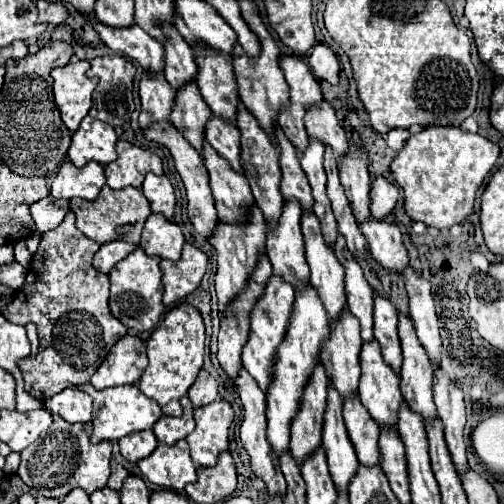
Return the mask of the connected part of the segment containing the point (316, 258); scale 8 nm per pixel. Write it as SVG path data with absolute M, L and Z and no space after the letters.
M303 212L301 230L305 236L307 264L311 268L311 286L317 290L329 318L335 322L347 306L343 266L335 258L335 252L325 244L317 216Z

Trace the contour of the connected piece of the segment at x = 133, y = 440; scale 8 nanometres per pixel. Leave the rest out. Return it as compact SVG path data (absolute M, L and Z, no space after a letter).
M143 430L143 432L137 432L137 434L129 434L129 436L119 440L121 454L129 462L143 460L145 456L149 456L153 452L153 448L157 448L157 444L159 442L157 442L153 430Z

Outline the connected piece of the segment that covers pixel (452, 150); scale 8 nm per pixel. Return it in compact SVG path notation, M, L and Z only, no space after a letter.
M429 126L413 134L391 162L391 174L405 194L405 212L411 220L439 230L463 222L473 212L475 192L499 158L499 146L457 126Z

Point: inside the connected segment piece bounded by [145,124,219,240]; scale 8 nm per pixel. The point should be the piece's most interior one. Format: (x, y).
(200, 204)

